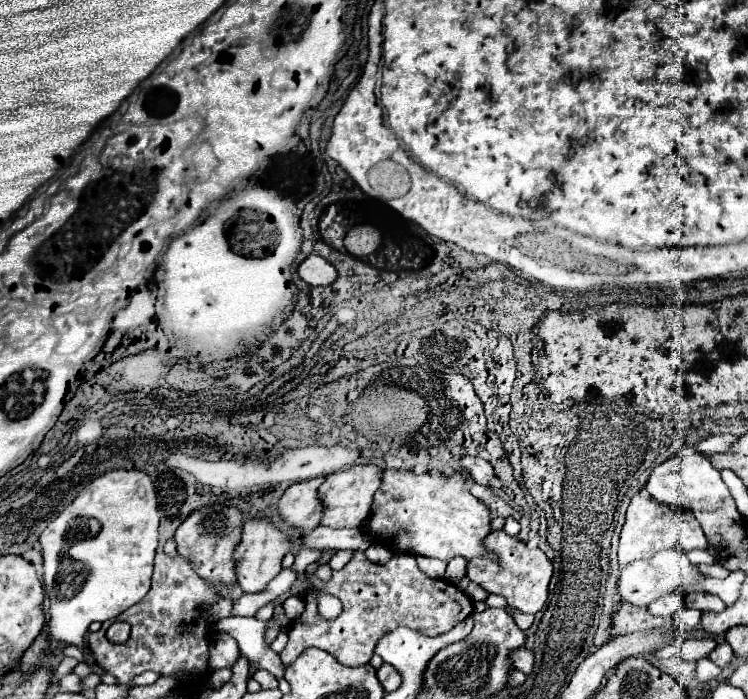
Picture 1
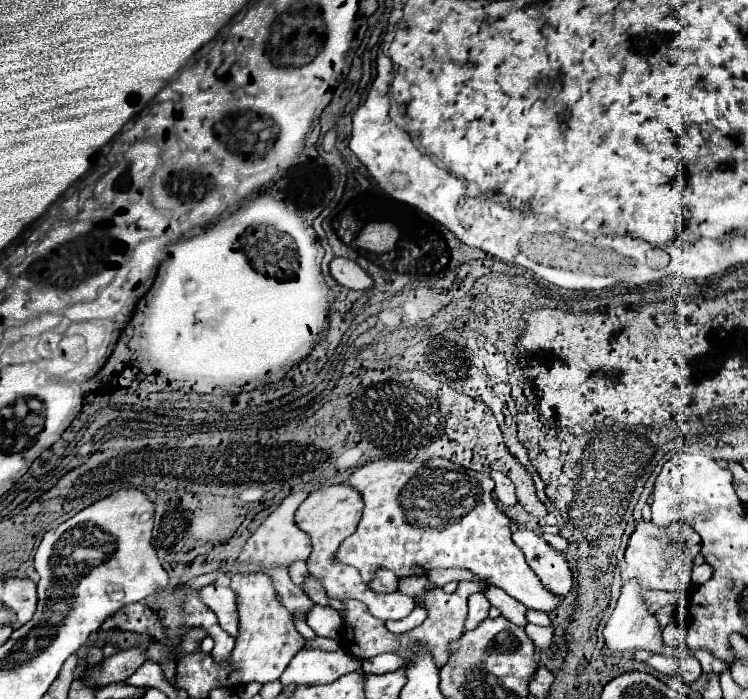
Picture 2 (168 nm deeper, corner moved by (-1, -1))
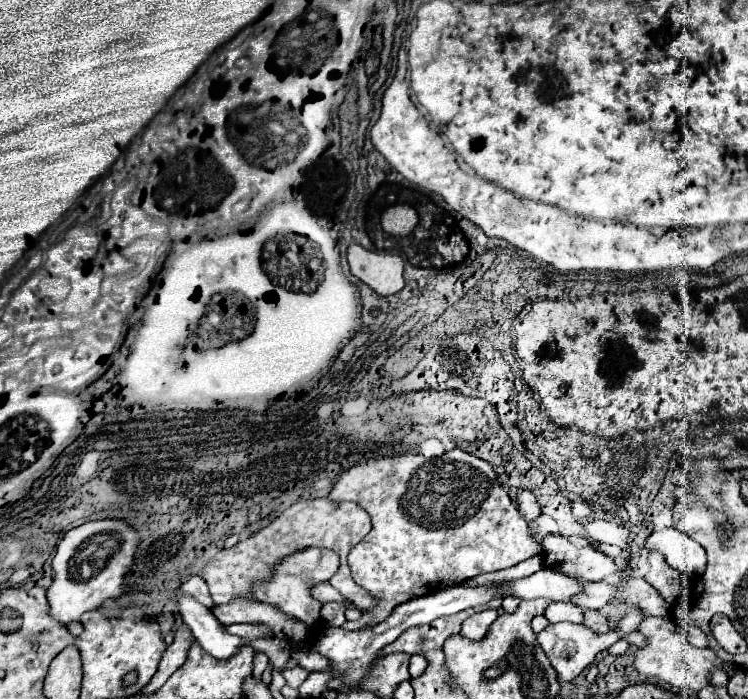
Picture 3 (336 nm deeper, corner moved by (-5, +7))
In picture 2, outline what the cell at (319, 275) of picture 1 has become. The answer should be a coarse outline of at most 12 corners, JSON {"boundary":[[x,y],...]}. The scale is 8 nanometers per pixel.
{"boundary":[[333,258],[329,274],[337,284],[365,290],[371,276],[353,260]]}

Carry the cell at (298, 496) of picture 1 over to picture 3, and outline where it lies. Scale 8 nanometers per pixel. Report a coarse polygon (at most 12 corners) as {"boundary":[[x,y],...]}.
{"boundary":[[303,550],[255,586],[261,602],[325,628],[311,588],[339,568],[331,550]]}

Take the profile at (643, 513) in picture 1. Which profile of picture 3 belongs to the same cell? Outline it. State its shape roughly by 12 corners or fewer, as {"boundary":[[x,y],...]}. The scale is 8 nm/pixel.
{"boundary":[[647,552],[645,580],[673,604],[681,592],[681,572],[659,552]]}

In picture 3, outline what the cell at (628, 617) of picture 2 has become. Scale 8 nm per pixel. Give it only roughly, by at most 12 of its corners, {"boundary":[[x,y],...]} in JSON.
{"boundary":[[629,608],[609,634],[549,624],[537,634],[557,678],[573,682],[599,652],[635,632],[645,614]]}

